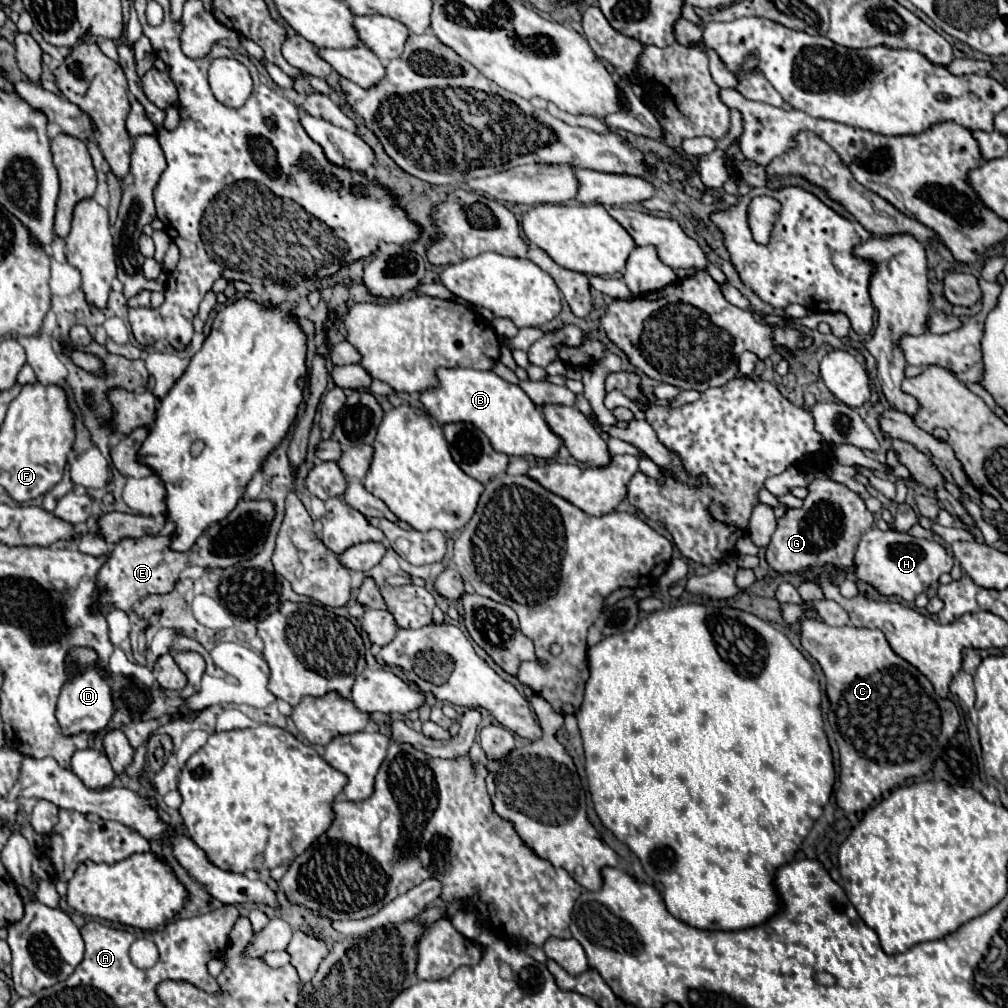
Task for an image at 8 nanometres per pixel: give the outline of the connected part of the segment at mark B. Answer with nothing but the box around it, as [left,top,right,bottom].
[421,368,563,458]

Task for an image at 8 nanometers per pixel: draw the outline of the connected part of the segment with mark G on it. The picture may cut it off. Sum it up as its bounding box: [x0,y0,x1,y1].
[767,480,873,574]

